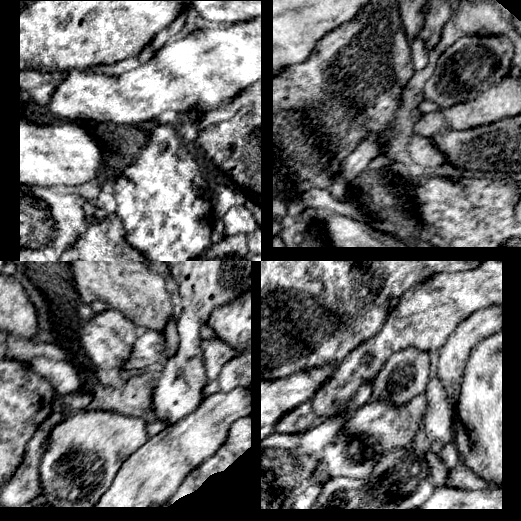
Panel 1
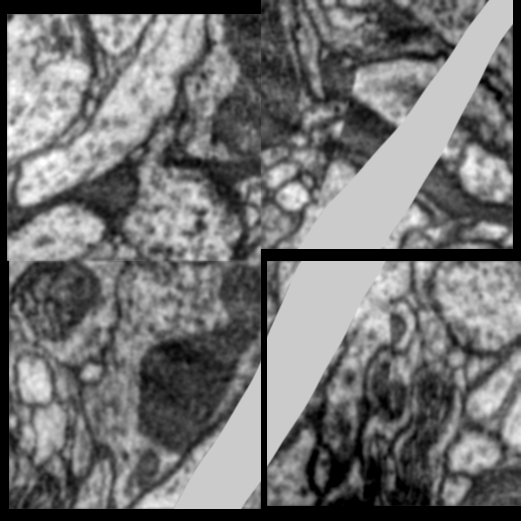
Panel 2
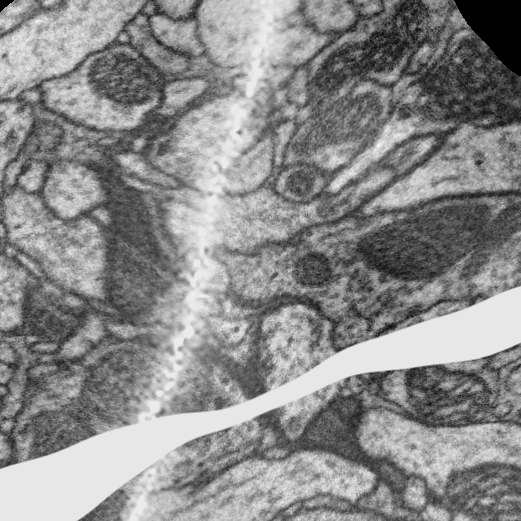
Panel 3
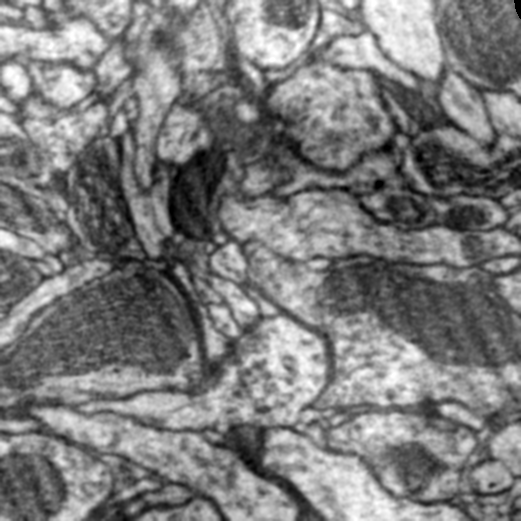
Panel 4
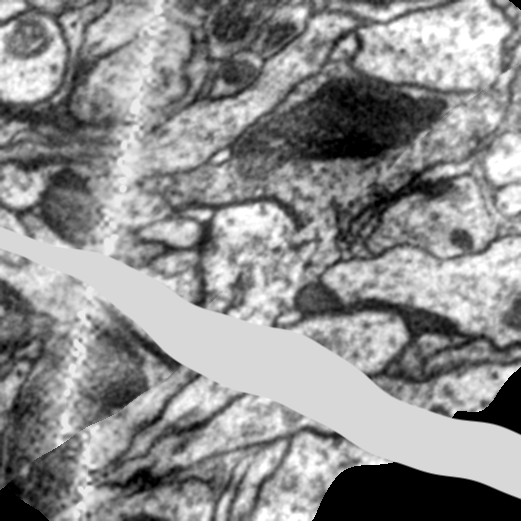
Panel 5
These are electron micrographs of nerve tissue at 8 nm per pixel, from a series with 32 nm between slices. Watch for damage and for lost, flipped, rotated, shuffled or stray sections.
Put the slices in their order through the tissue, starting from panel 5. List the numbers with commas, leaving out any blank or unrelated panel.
5, 4, 2, 1, 3

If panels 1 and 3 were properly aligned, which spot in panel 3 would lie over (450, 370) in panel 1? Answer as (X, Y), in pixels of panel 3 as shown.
(260, 164)

